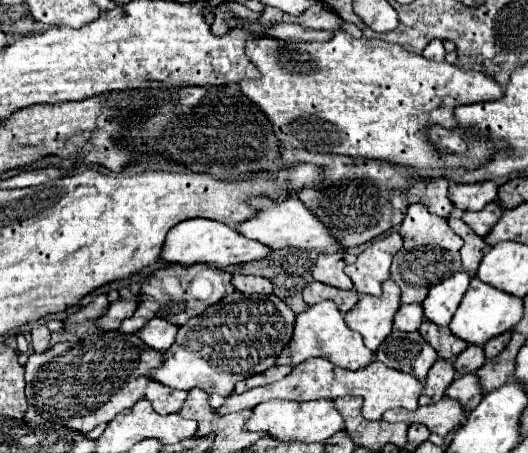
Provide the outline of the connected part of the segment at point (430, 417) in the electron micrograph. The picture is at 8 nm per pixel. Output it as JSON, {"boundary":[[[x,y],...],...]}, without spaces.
{"boundary":[[[444,397],[442,401],[418,407],[416,411],[408,411],[408,409],[402,409],[402,407],[392,409],[392,411],[384,413],[382,419],[390,421],[390,423],[404,421],[408,425],[422,423],[432,433],[438,433],[440,437],[446,437],[450,431],[454,431],[460,425],[462,415],[464,415],[462,403],[460,401],[452,401],[452,397]]]}

